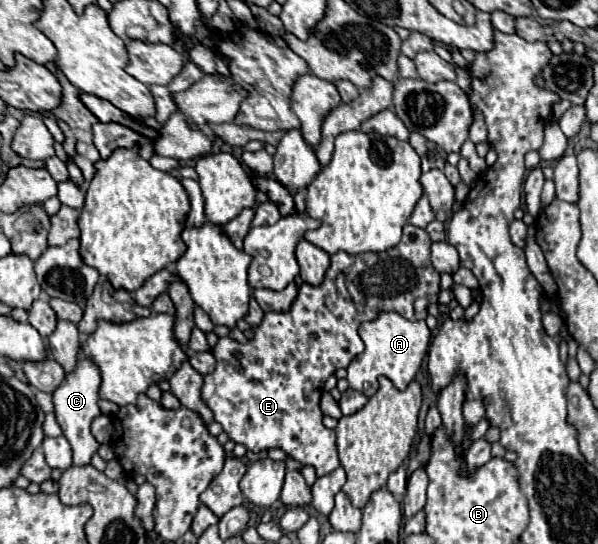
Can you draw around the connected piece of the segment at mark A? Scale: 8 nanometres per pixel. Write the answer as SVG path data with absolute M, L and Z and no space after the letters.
M379 313L377 319L359 325L359 337L365 343L365 351L357 355L347 367L347 381L349 387L357 389L359 393L371 397L377 391L377 377L385 375L393 381L397 389L405 389L407 383L419 371L427 347L431 341L431 331L427 329L425 321L407 321L399 313Z

